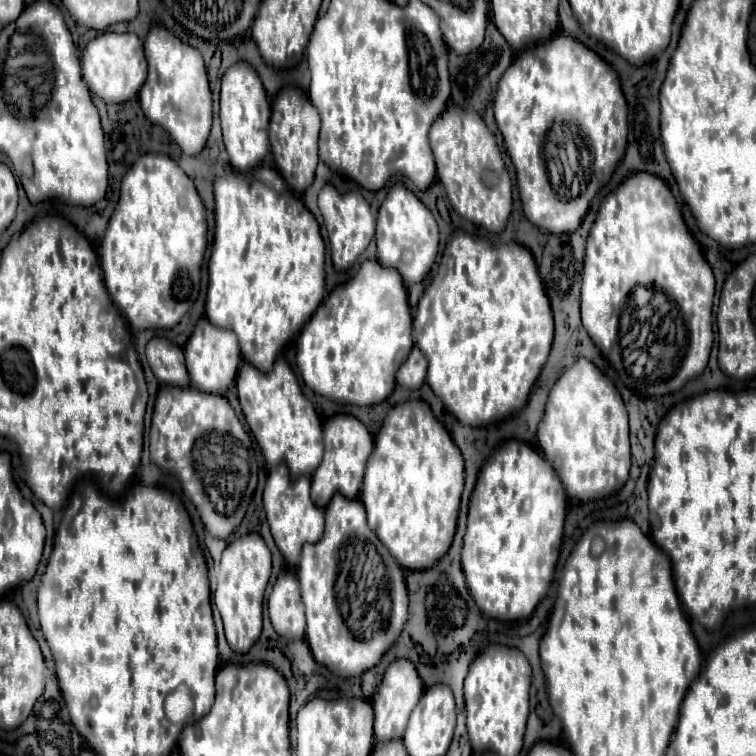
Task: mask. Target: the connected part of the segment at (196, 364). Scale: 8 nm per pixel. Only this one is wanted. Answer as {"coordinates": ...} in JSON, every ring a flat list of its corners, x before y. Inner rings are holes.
{"coordinates":[[200,318,198,324,194,326,194,332,192,332,192,336,188,338,188,342,184,346,184,354,186,354,190,384,194,388,202,388,204,392,224,394,226,388,236,378,238,364,240,364,238,340,236,340,234,332,218,328,218,326,210,324,210,320,206,320,206,318]]}

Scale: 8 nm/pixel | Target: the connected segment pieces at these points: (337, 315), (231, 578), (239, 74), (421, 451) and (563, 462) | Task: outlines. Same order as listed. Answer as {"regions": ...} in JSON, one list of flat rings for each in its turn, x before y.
{"regions":[[[364,260,358,268,358,274,352,276,346,284,338,284,318,306,316,314,304,324,298,336,296,364,304,384,314,392,320,392,334,402,368,406,388,398,396,384,396,370,400,362,406,360,406,356,410,354,412,344,412,316,400,272,396,268,382,266,378,260]],[[256,532,236,538,230,542,222,554,218,566,218,582,214,592,214,602,224,620,226,640,232,650,248,652,262,632,262,602,264,590,270,578,270,550,264,538]],[[238,60,224,72,220,92,220,120,230,164,240,172,256,168,270,150,268,144,270,102,262,86,262,80,258,78,258,72,244,60]],[[406,400,396,404,394,408,390,408,390,412,386,414,378,434,376,434,376,442,374,442,374,450,366,462,366,474,364,474,364,486,360,492,360,500,366,508,368,514,368,524,370,528,374,528,376,536,382,540,382,544,386,544,388,552,398,560,398,564,402,568,432,568,444,554,446,548,450,548,450,540,454,538,454,528,456,528,456,518,458,518,458,510,460,510,460,496,462,496,462,488,464,488,464,460,460,454,460,448,454,444,450,432,438,422,438,418,434,416,432,408,428,402,424,400]],[[576,358,550,388,536,438,540,452,554,464,572,500,604,498,628,480,628,412,616,386,588,358]]]}

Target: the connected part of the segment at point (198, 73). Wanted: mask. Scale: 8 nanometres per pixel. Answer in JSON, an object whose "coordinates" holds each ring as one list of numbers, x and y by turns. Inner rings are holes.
{"coordinates":[[160,24,150,26,144,40,144,52,148,60,148,78,140,88,138,100,146,118,168,130,182,152,198,154,212,128,212,94,200,52]]}

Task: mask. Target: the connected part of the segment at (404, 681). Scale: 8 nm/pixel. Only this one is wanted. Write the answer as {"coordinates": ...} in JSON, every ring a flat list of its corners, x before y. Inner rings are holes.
{"coordinates":[[396,658,390,662,386,668,382,682,378,686,378,692,372,696,372,706,374,706,374,738,376,742,382,740,392,740,392,738,402,738,408,718,412,710,416,708,420,696,424,692,424,684,420,680,420,674,416,670,416,664,410,658]]}

